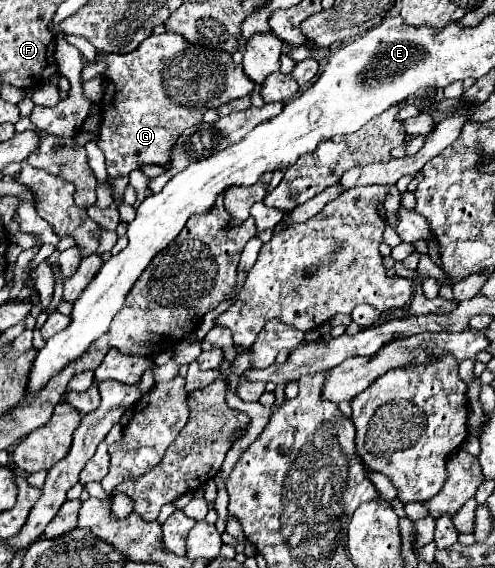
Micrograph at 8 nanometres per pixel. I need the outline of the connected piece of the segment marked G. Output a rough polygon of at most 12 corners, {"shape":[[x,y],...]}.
{"shape":[[151,34],[107,62],[109,178],[165,166],[253,92],[231,54]]}

